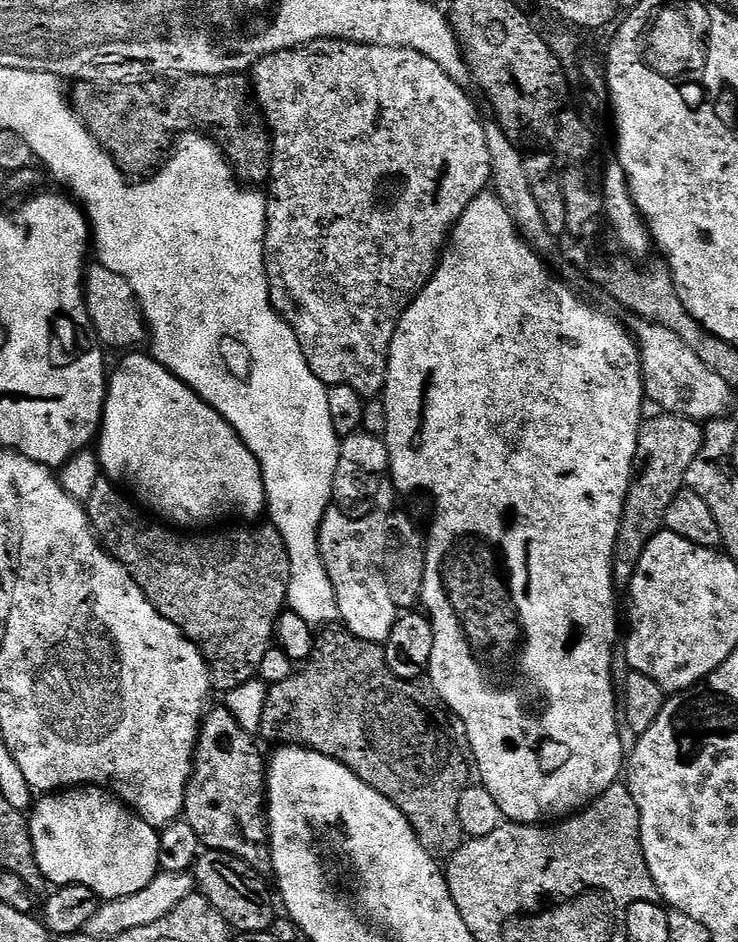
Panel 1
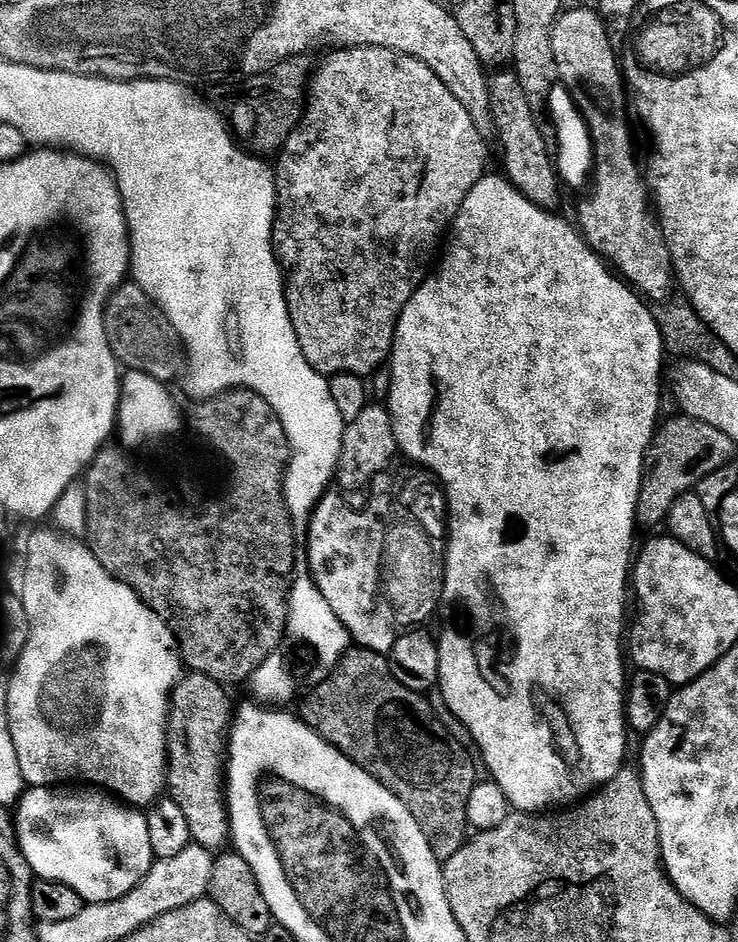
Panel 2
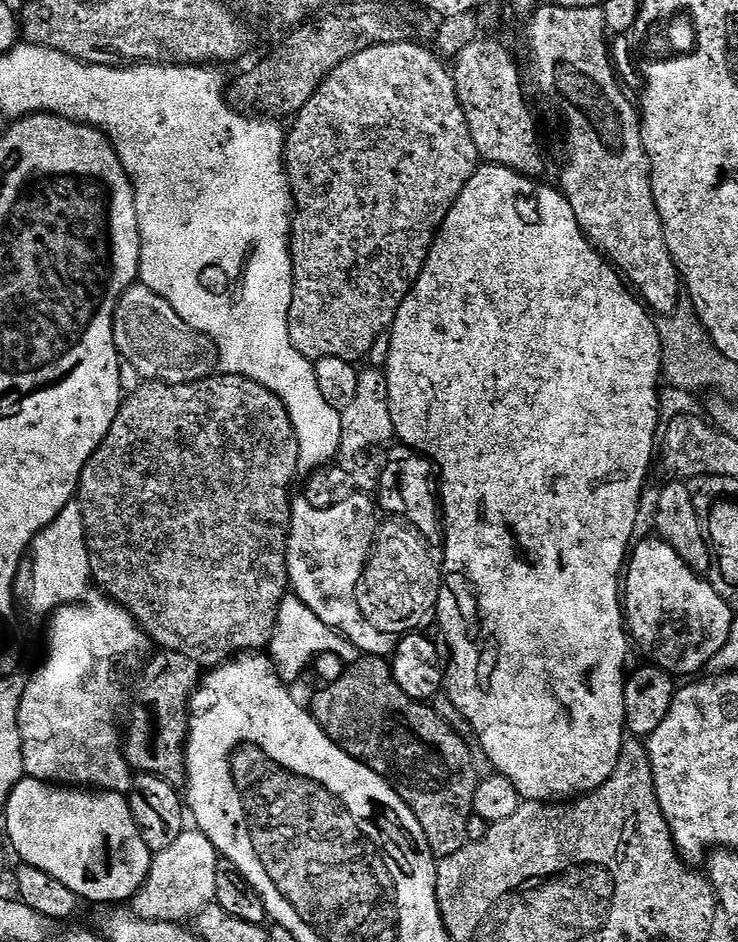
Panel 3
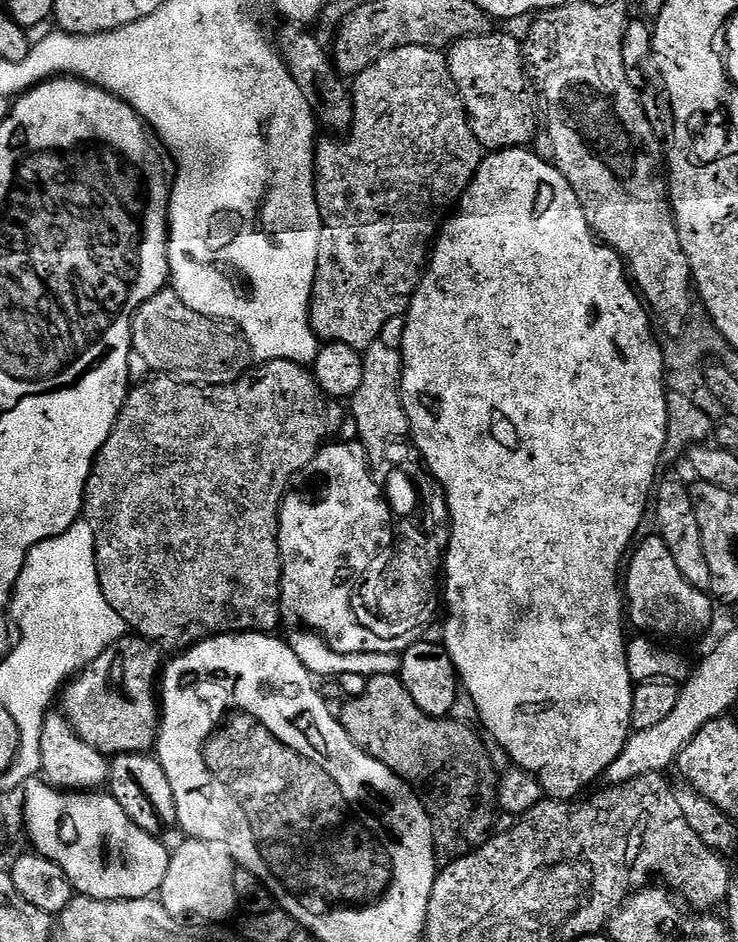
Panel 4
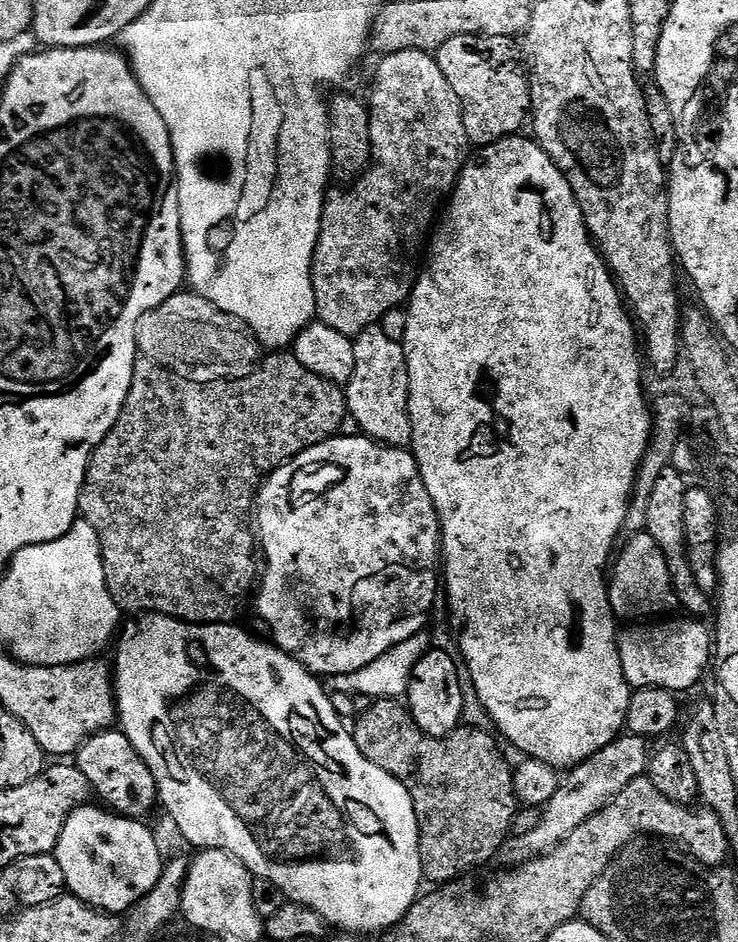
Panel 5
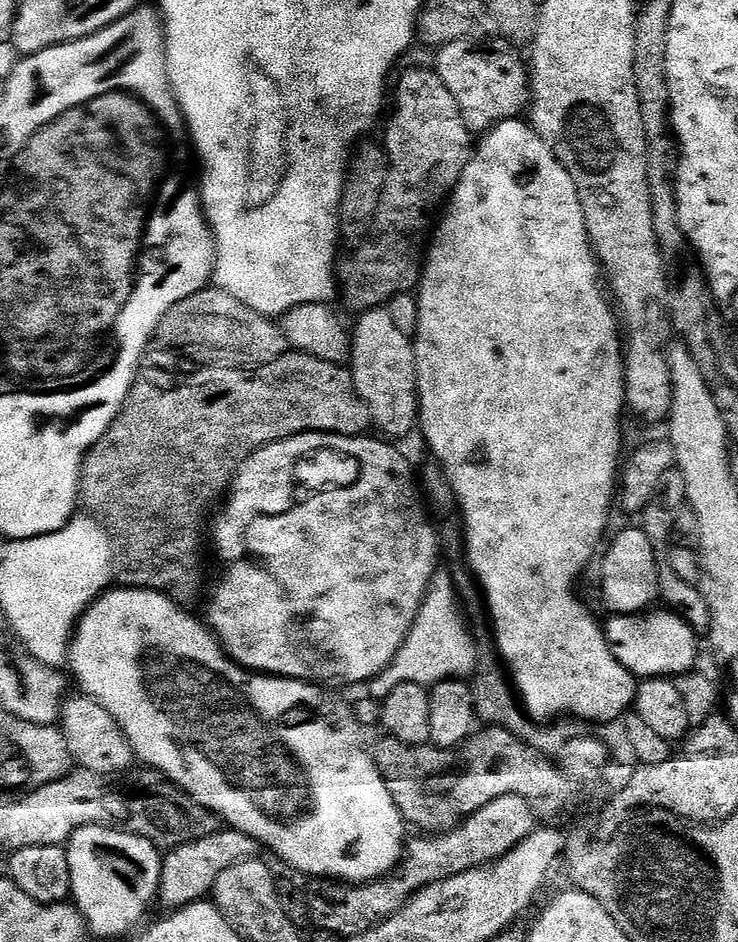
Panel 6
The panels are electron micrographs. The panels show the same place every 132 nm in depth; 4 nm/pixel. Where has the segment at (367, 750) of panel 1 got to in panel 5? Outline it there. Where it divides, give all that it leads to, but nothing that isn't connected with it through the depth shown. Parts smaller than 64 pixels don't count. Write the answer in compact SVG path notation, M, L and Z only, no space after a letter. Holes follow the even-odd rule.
M380 698L372 704L360 716L360 721L354 724L354 735L358 746L362 750L362 754L366 758L370 758L370 762L374 762L378 766L382 766L382 770L386 770L391 776L398 777L408 788L408 793L412 795L412 801L416 807L416 814L420 817L420 853L422 854L422 862L424 863L424 875L429 881L433 880L433 885L444 886L447 880L455 878L459 872L464 872L467 868L476 868L479 864L488 864L496 856L496 812L512 812L518 808L518 799L513 787L514 768L504 757L504 752L500 749L500 744L494 737L488 733L483 727L467 727L461 726L455 728L452 733L442 738L434 738L430 734L426 734L418 726L418 722L414 722L412 713L399 699L396 698Z

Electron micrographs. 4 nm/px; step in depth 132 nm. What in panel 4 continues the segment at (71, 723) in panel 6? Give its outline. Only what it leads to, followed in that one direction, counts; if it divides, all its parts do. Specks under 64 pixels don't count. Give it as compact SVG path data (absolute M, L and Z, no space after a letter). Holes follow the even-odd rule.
M127 752L111 757L106 788L118 806L122 806L122 810L126 810L128 817L142 830L156 834L163 824L168 828L177 827L174 790L170 790L170 778L166 778L166 770L162 770L155 755Z

